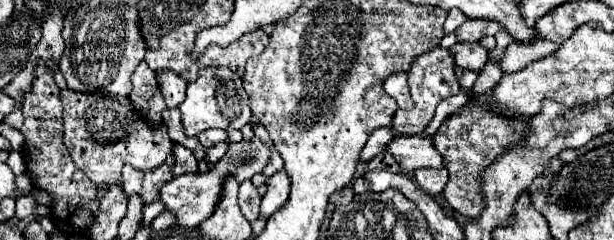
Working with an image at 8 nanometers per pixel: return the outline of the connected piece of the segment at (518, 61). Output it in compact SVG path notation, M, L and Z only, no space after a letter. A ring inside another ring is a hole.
M535 41L533 45L523 45L523 43L511 43L505 51L505 55L499 61L499 67L503 73L513 73L519 71L521 67L527 67L529 63L547 57L559 49L559 43L551 41Z

